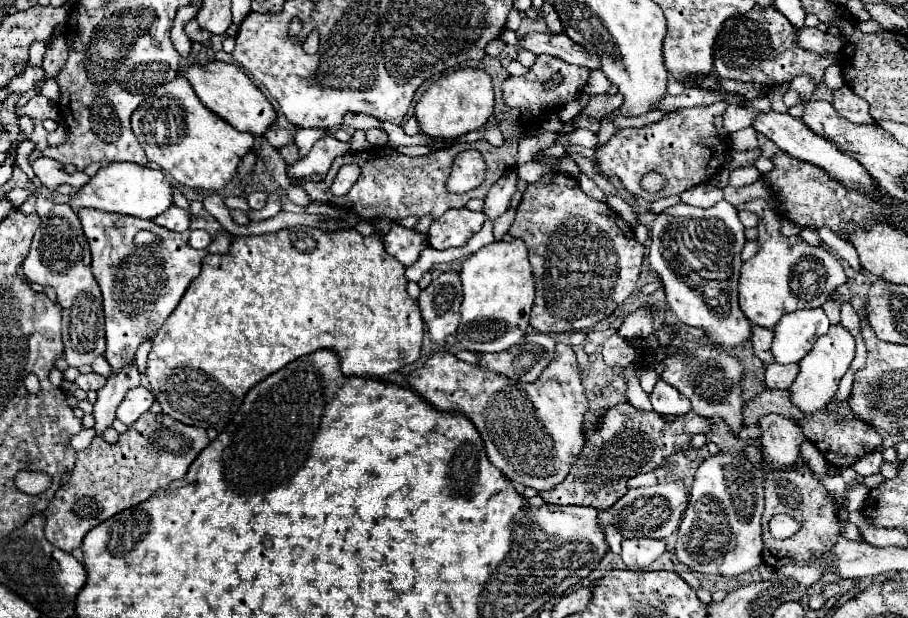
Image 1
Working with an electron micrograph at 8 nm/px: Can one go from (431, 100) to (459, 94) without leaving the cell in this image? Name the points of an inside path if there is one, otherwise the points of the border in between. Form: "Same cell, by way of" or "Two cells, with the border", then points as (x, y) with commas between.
Same cell, by way of (445, 95)

